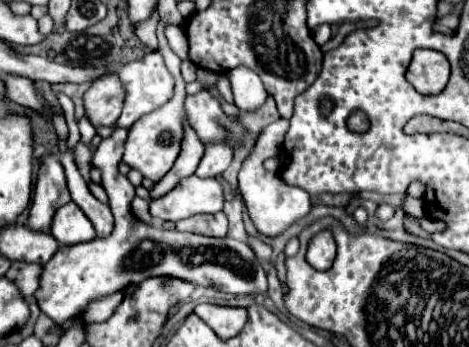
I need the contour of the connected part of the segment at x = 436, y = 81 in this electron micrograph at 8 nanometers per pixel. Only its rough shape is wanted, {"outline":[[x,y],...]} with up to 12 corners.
{"outline":[[416,49],[406,81],[418,93],[440,93],[450,77],[444,53]]}

